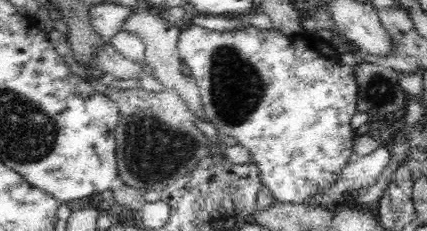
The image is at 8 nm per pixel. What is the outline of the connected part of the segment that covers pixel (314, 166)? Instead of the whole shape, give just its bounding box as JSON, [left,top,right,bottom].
[177,25,358,204]

